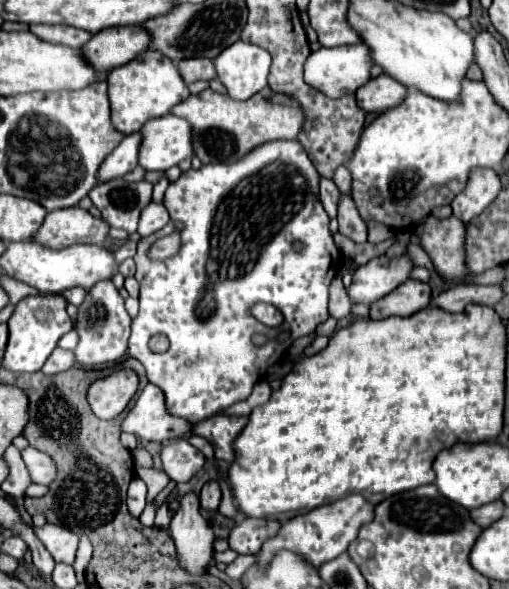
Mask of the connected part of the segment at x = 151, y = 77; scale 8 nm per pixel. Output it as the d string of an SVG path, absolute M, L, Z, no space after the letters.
M147 48L125 66L113 68L107 78L113 126L121 134L139 132L147 120L165 116L175 104L189 98L189 90L179 76L181 74L177 66L169 58L165 58L159 50L153 50L153 48Z

